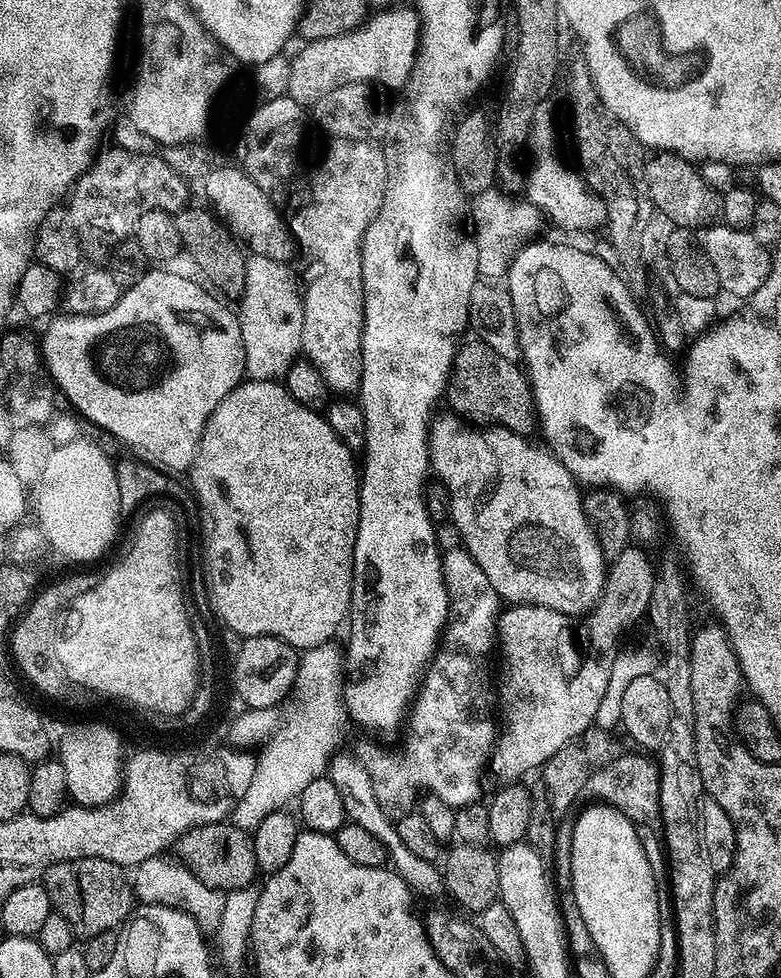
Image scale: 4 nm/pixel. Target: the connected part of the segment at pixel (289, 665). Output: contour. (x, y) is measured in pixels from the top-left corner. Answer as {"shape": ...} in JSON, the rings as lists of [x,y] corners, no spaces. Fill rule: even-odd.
{"shape":[[[249,636],[241,639],[239,643],[236,661],[232,664],[232,684],[244,703],[243,707],[276,708],[280,703],[283,705],[296,686],[296,675],[300,665],[297,649],[291,648],[285,640],[273,636]]]}

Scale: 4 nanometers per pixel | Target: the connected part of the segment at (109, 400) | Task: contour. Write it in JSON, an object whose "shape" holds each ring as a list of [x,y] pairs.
{"shape":[[[149,270],[137,284],[127,285],[120,301],[105,313],[53,315],[47,321],[44,340],[42,336],[39,341],[43,367],[72,408],[89,423],[132,448],[137,461],[172,474],[191,469],[210,414],[246,376],[237,313],[200,284],[176,272]]]}

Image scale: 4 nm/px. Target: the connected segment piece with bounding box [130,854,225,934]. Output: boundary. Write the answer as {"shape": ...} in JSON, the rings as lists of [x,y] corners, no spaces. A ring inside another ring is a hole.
{"shape":[[[161,854],[154,858],[146,858],[146,862],[135,865],[134,871],[131,873],[130,883],[135,899],[142,904],[161,904],[167,908],[177,908],[186,914],[190,914],[190,918],[194,918],[194,922],[200,927],[201,932],[205,934],[214,934],[218,930],[218,922],[222,922],[222,906],[224,905],[225,893],[219,888],[211,888],[206,886],[206,882],[198,882],[198,878],[194,878],[194,874],[190,874],[190,870],[181,866],[179,863],[167,860],[167,855]]]}

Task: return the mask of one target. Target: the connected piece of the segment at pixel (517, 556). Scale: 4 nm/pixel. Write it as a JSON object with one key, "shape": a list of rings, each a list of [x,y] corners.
{"shape":[[[455,414],[447,415],[440,416],[437,420],[435,417],[428,425],[428,462],[435,479],[447,488],[447,515],[450,517],[450,524],[456,527],[456,532],[460,535],[459,543],[467,548],[469,554],[474,558],[474,562],[478,562],[478,566],[482,566],[482,574],[486,574],[486,578],[490,578],[490,586],[494,586],[501,601],[511,602],[513,605],[537,604],[540,608],[558,610],[568,618],[573,618],[572,616],[576,615],[579,617],[581,614],[587,613],[596,603],[600,591],[604,588],[606,561],[596,542],[596,534],[588,522],[588,515],[584,513],[582,492],[576,480],[551,452],[543,447],[540,447],[541,449],[535,448],[521,433],[512,432],[509,428],[499,426],[477,426]]]}

